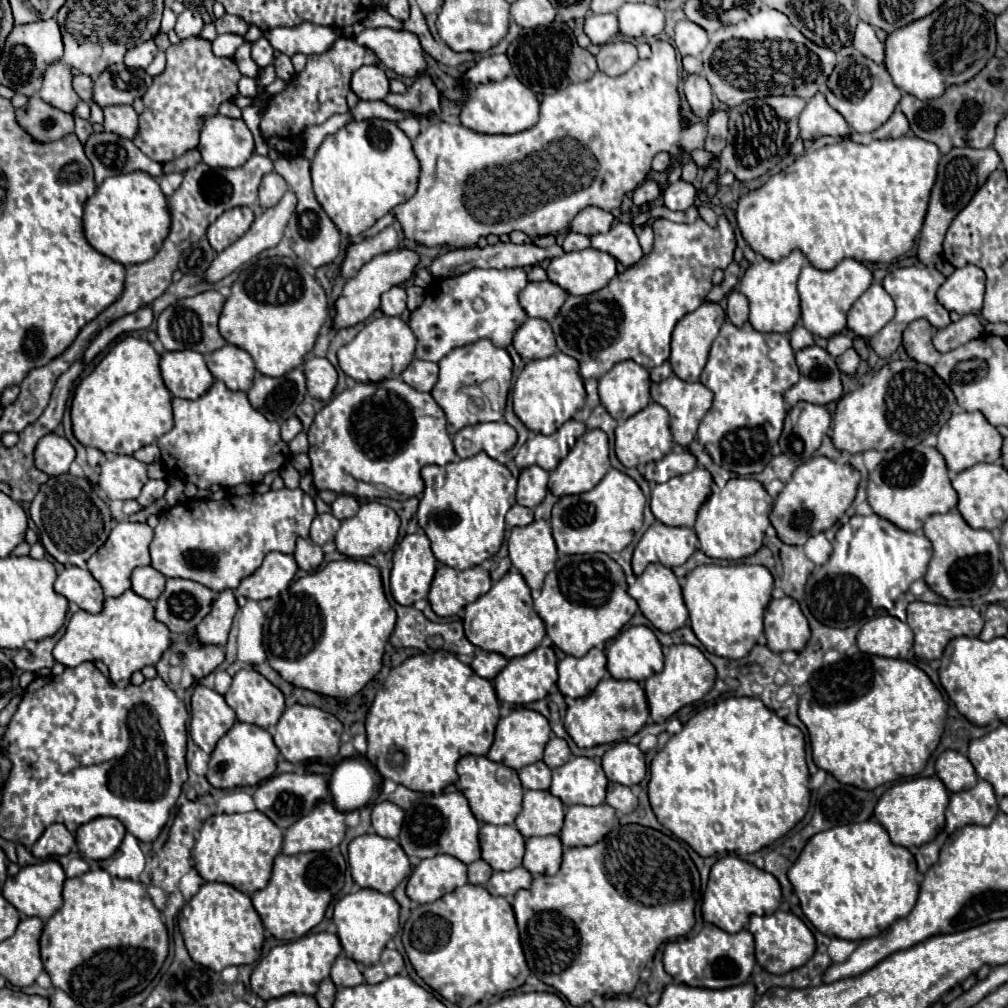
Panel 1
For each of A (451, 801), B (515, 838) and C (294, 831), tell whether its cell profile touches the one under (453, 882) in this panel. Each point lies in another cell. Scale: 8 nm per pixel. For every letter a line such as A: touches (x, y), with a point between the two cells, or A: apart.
A: touches (447, 855)
B: apart
C: apart

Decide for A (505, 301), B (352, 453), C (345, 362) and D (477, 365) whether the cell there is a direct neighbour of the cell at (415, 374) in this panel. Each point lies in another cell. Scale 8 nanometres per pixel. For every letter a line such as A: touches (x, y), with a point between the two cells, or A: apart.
A: touches (426, 360)
B: touches (413, 387)
C: touches (406, 367)
D: touches (437, 377)

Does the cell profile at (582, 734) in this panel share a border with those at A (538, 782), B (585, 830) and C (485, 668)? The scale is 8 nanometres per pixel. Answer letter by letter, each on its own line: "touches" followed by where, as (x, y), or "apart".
A: apart
B: apart
C: apart

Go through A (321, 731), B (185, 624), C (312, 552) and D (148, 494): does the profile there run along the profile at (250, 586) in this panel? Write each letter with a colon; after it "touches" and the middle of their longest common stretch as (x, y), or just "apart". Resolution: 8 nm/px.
A: apart
B: apart
C: touches (295, 561)
D: apart

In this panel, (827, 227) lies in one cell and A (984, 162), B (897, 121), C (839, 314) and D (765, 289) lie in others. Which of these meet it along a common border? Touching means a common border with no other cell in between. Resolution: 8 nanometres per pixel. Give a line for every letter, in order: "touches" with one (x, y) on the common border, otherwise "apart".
A: touches (928, 201)
B: touches (876, 139)
C: touches (836, 265)
D: touches (786, 255)

